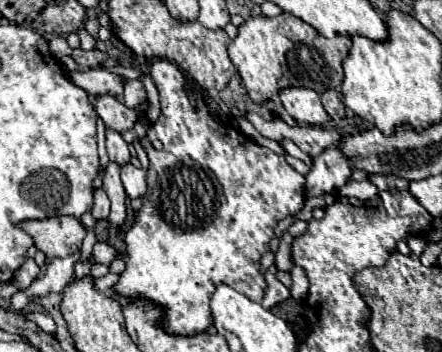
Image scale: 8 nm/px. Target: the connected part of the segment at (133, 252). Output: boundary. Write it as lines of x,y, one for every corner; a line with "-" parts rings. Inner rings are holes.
157,59
151,63
149,75
159,91
161,115
149,125
147,135
141,139
141,145
149,157
149,189
143,197
143,207
137,213
135,225
125,235
127,269
121,273
115,291
121,297
121,305
135,297
145,297
165,307
167,313
163,325
169,333
195,335
213,323
209,299
219,283
225,283
239,293
245,293
245,297
261,303
265,279
259,273
259,259
269,251
275,225
303,209
305,177
289,167
281,155
247,139
233,125
221,125
209,113
199,91
193,89
191,81
175,63
-
193,95
197,95
195,105
191,105
-
153,139
163,143
163,151
155,151
151,147

